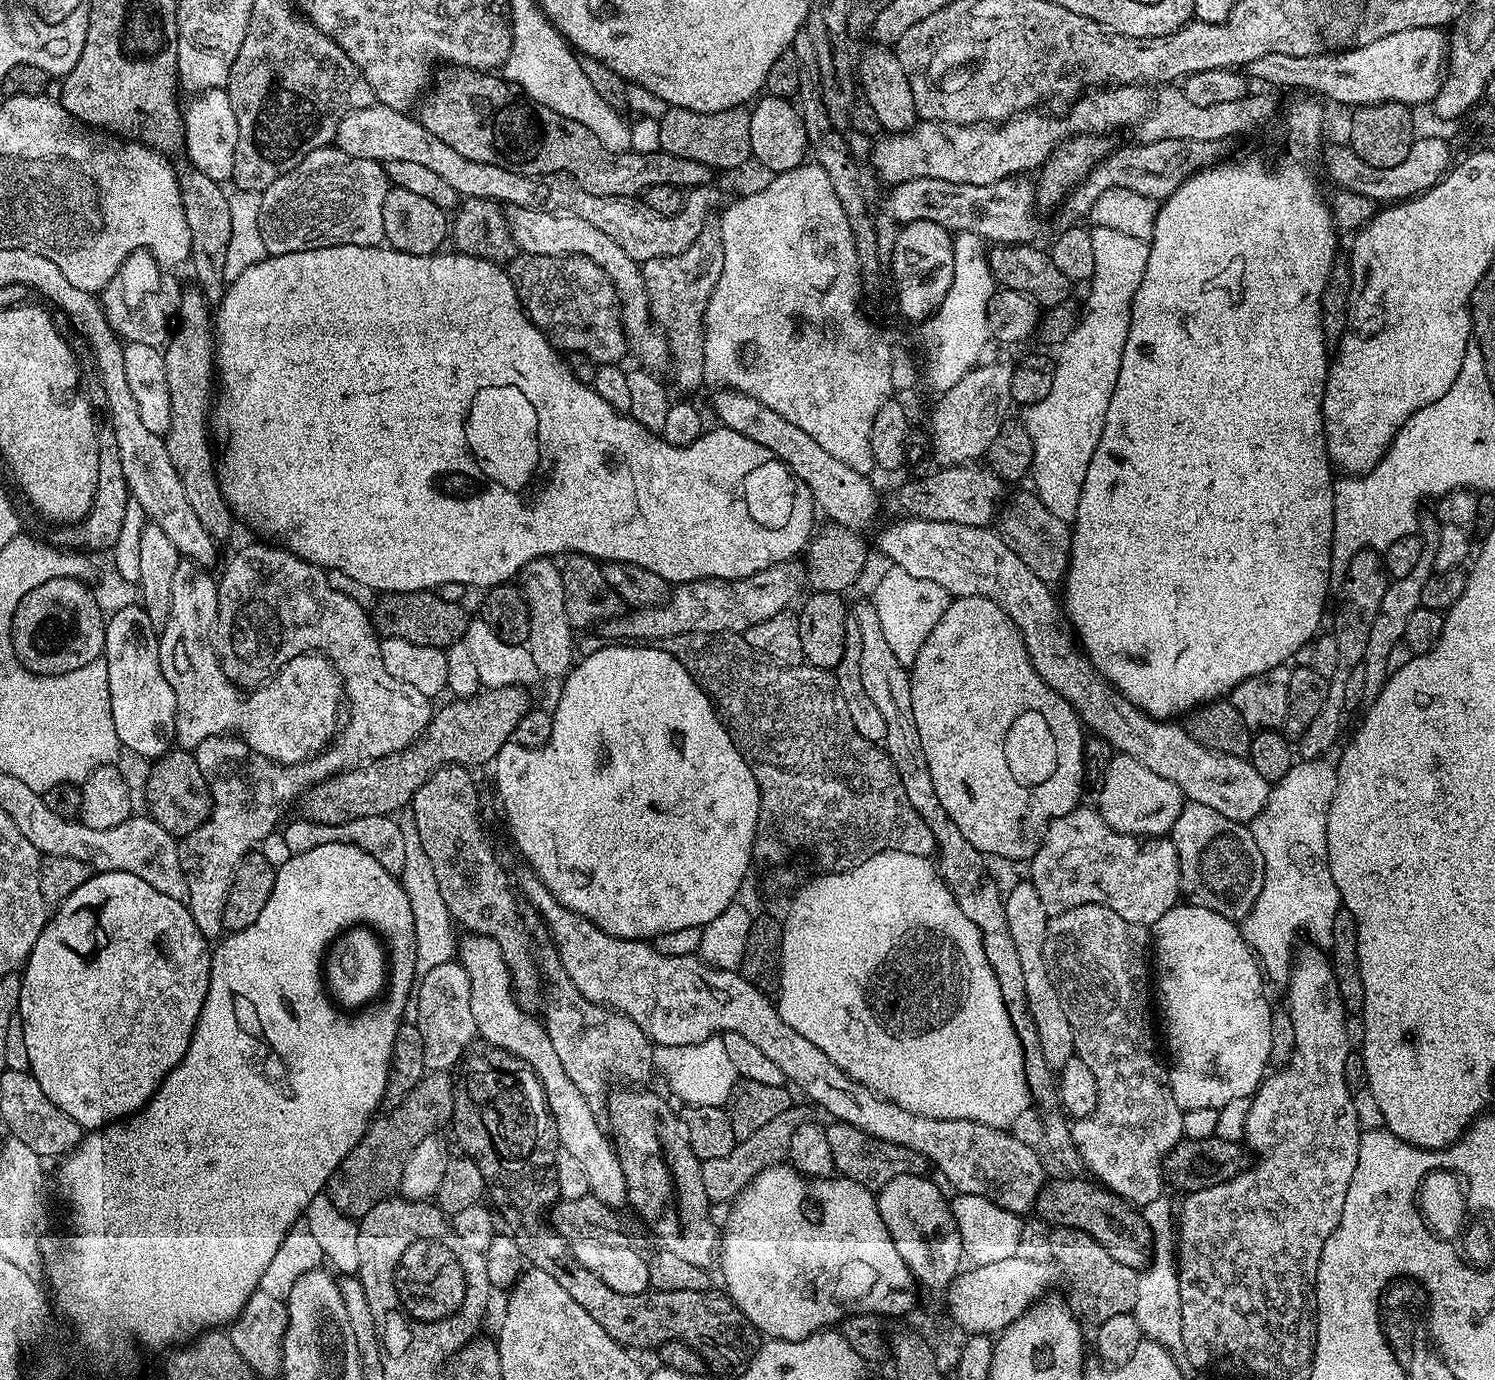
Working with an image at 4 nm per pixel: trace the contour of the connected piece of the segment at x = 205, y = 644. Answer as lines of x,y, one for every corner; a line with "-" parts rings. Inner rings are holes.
182,558
178,562
170,598
170,619
159,633
162,674
176,695
175,743
181,749
195,750
202,742
206,742
206,738
235,734
252,751
273,763
299,760
305,753
315,752
324,740
328,740
329,733
333,733
342,724
340,700
342,704
346,693
336,668
327,656
305,654
286,662
282,671
273,676
269,683
248,691
237,688
230,682
230,678
226,678
220,659
216,656
214,629
218,614
218,580
208,572
211,571
205,565
195,564
192,560

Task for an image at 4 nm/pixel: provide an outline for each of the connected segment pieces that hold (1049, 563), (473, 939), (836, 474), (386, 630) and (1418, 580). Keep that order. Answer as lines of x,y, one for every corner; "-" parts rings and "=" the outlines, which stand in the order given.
1035,491
1016,492
1007,497
998,516
998,531
1003,536
1006,546
1042,578
1049,586
1056,586
1068,574
1068,563
1072,553
1072,528
1069,521
1050,514
=
461,935
458,940
458,963
470,978
470,1011
474,1014
474,1026
479,1039
484,1039
493,1049
509,1052
511,1056
530,1065
542,1082
559,1147
570,1150
570,1155
582,1162
591,1196
598,1198
600,1202
606,1202
611,1208
623,1209
628,1203
626,1179
613,1143
600,1130
596,1122
597,1113
567,1077
545,1025
540,1020
536,1021
516,999
512,974
506,966
498,942
494,942
494,938
489,936
=
721,387
712,396
712,408
721,425
746,438
750,442
758,442
758,446
766,446
766,450
774,453
792,473
810,490
812,501
817,509
829,516
833,525
853,530
864,530
864,527
876,516
876,496
872,493
869,477
858,470
850,470
846,462
838,462
838,458
826,454
810,434
798,430
794,422
786,422
782,414
770,410
770,406
762,406
758,398
747,396
734,388
=
435,591
389,592
377,599
374,627
381,637
402,638
414,646
434,646
447,650
456,640
464,640
464,616
460,604
444,602
=
1421,515
1418,535
1424,541
1422,558
1418,558
1414,571
1406,574
1406,578
1392,580
1388,585
1386,594
1382,594
1382,603
1378,606
1378,615
1375,616
1374,623
1370,626
1370,638
1366,642
1366,654
1362,665
1365,701
1371,702
1378,698
1382,686
1388,681
1394,653
1401,647
1406,634
1406,622
1410,619
1410,614
1414,614
1414,610
1421,607
1422,588
1426,586
1427,580
1434,573
1434,554
1438,554
1438,534
1441,527
1442,525
1435,515

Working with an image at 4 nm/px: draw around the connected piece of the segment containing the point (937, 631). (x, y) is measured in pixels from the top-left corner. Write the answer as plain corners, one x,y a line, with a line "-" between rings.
958,596
949,603
948,609
938,618
938,626
930,630
930,638
922,642
922,650
918,650
918,658
910,665
910,702
914,706
914,726
918,726
918,738
922,738
922,754
926,754
926,766
930,770
930,778
934,780
934,794
938,794
938,802
942,802
942,810
950,814
954,826
962,830
962,838
970,842
985,857
1001,856
1004,860
1031,861
1032,857
1042,846
1044,835
1048,827
1058,818
1070,814
1081,803
1080,791
1085,791
1084,779
1084,741
1085,729
1082,727
1080,717
1071,706
1034,670
1032,660
1024,645
1024,636
1010,622
1006,610
990,598
977,596

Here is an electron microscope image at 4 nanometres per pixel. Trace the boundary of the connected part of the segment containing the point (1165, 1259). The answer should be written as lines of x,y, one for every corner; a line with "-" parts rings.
1162,1195
1143,1205
1141,1216
1151,1230
1152,1247
1148,1267
1137,1275
1138,1288
1135,1291
1135,1306
1132,1314
1138,1323
1141,1335
1158,1342
1177,1361
1184,1360
1182,1342
1181,1290
1178,1267
1178,1228
1176,1208
1169,1195

